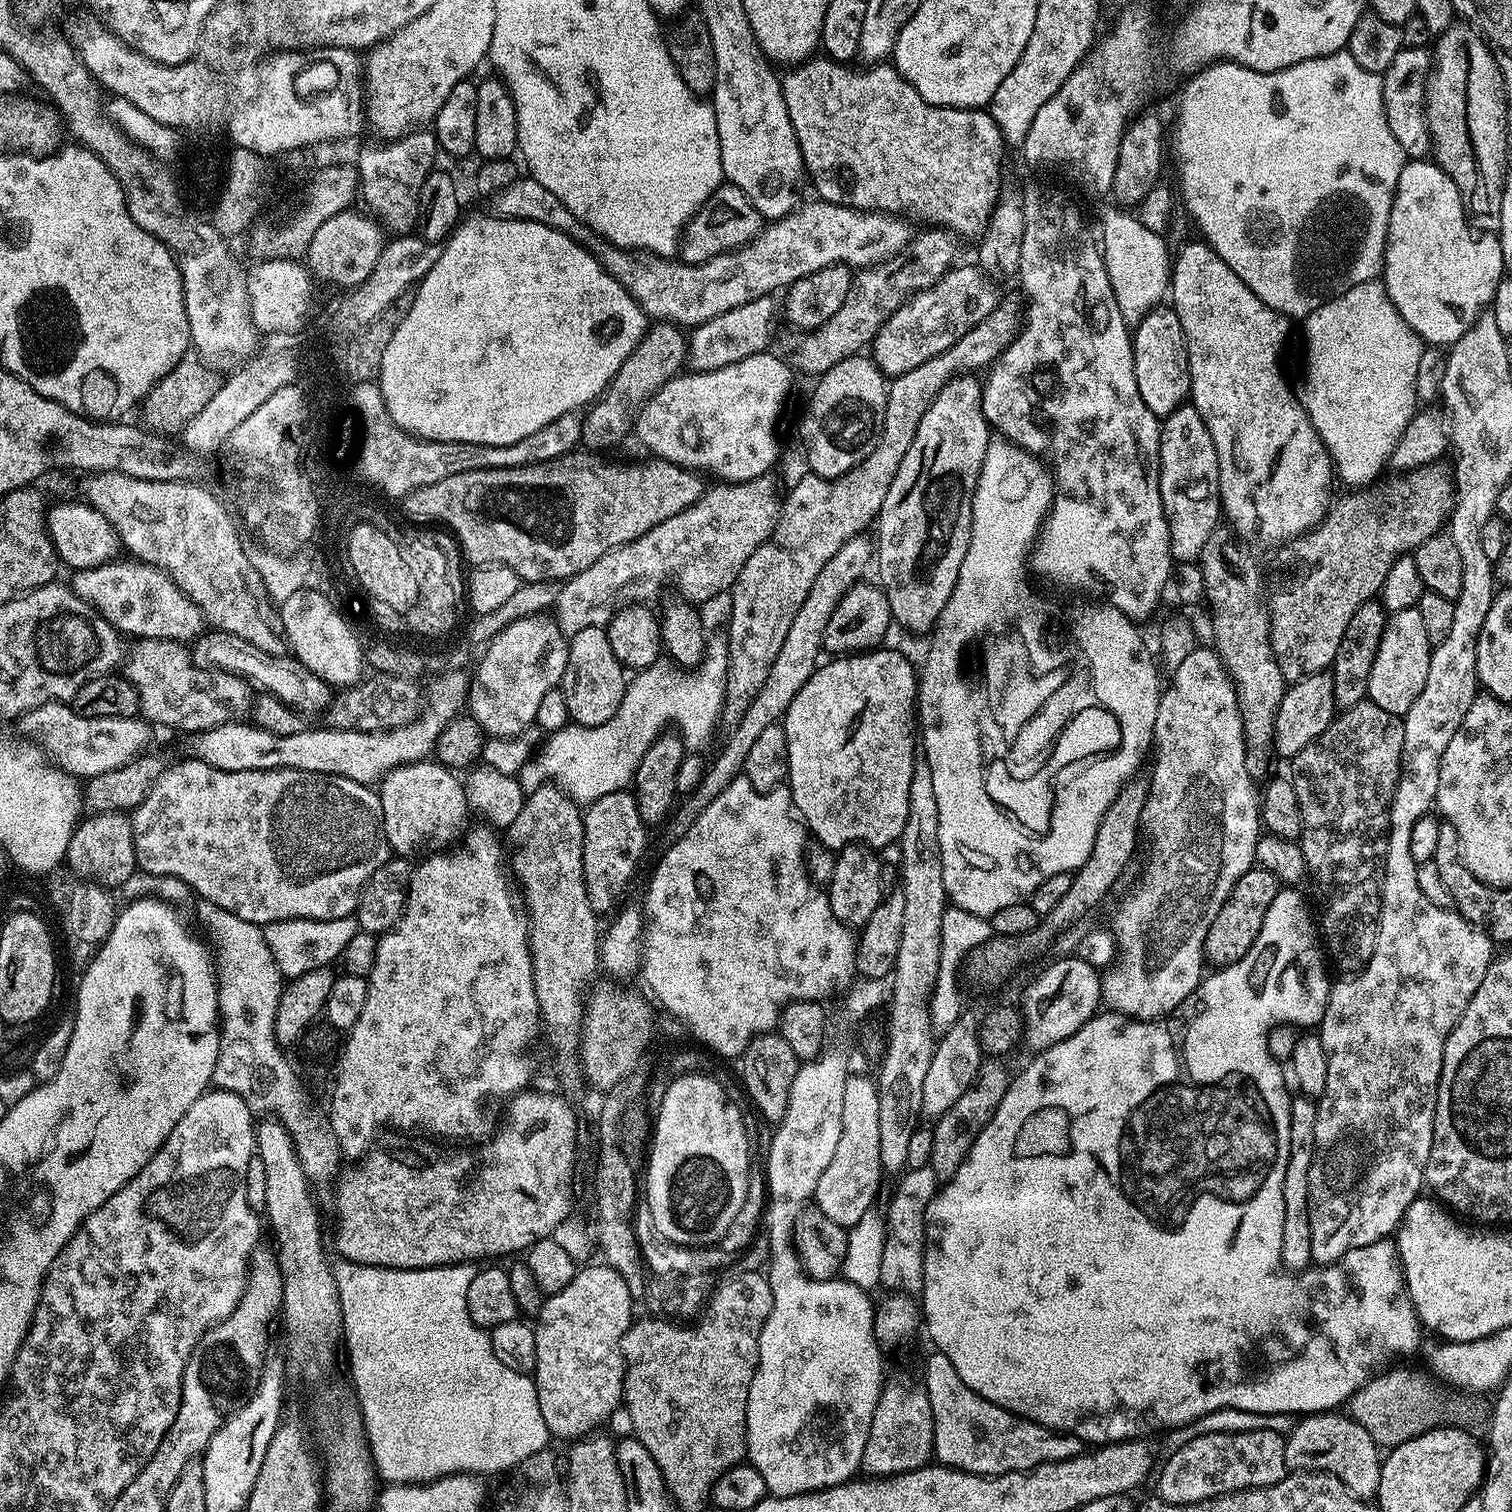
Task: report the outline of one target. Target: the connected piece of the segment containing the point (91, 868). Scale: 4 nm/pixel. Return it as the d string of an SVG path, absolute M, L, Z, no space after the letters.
M97 812L81 819L70 838L66 864L75 875L93 884L119 889L138 872L131 819L123 812Z

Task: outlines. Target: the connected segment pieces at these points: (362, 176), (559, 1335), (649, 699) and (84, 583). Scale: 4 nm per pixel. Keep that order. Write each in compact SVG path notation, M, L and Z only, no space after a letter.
M412 130L399 138L389 139L382 143L381 148L364 148L360 152L360 164L358 163L358 192L364 200L373 208L371 211L376 213L389 229L393 228L393 233L408 234L417 227L420 211L418 202L422 194L422 182L434 171L432 164L438 157L438 145L436 143L436 133L432 130Z
M603 1262L592 1264L589 1268L581 1267L577 1271L575 1278L570 1282L570 1286L566 1286L566 1290L558 1290L545 1299L539 1317L534 1324L536 1329L536 1370L534 1379L536 1393L538 1394L538 1410L542 1410L542 1419L546 1422L549 1433L553 1437L568 1436L567 1438L579 1438L595 1429L592 1427L595 1424L602 1423L615 1408L619 1409L621 1407L624 1399L624 1355L620 1349L620 1343L628 1327L634 1323L632 1304L634 1304L634 1298L630 1294L630 1290L626 1290L626 1282L622 1282L620 1275Z
M653 666L650 668L645 668L643 670L637 671L635 673L636 676L627 681L624 697L622 698L622 706L620 709L616 711L616 716L614 718L610 718L610 722L606 722L602 726L594 726L593 728L583 728L581 724L568 723L565 728L562 730L558 730L557 732L551 733L539 745L538 754L533 755L531 759L527 760L524 765L521 766L520 771L518 773L518 779L520 784L525 790L525 793L533 792L538 785L548 782L555 782L559 784L565 792L568 793L569 796L572 797L573 800L579 802L581 805L587 806L592 803L593 800L597 800L598 798L602 798L602 794L610 794L611 792L618 792L624 789L627 789L629 785L633 783L633 776L636 772L637 766L639 766L639 762L644 754L646 754L647 748L652 744L652 741L655 737L660 734L669 724L667 724L670 720L674 720L678 725L678 730L680 734L683 736L683 740L685 745L692 746L692 744L704 744L708 739L712 736L712 731L715 728L718 728L718 717L720 714L720 707L722 706L722 702L724 701L724 681L721 679L719 675L711 676L710 673L701 671L697 674L695 671L680 671L676 670L676 673L672 672L659 672L659 667Z
M113 558L108 563L92 569L82 569L71 573L70 587L90 607L95 608L106 622L115 626L117 632L136 636L140 640L179 640L181 642L195 641L196 637L205 631L206 621L200 613L200 607L174 583L172 577L163 568L145 564L135 558L120 560Z

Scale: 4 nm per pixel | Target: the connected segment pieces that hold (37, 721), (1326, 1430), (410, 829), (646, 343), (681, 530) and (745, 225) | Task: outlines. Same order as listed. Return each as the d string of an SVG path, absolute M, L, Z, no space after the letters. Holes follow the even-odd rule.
M59 700L30 710L25 716L19 717L18 724L20 724L19 731L23 735L35 740L48 753L49 757L54 758L59 767L77 778L91 778L126 766L147 749L144 747L147 746L148 739L152 736L151 730L153 731L149 721L143 718L131 720L126 718L86 718L82 714L78 714L75 707Z
M1333 1410L1297 1419L1284 1442L1288 1467L1292 1470L1329 1472L1331 1476L1339 1478L1354 1495L1361 1498L1375 1497L1380 1481L1381 1449L1366 1426L1352 1419L1351 1415L1339 1416L1340 1414Z
M425 758L415 764L399 764L379 781L384 837L397 857L412 858L415 852L439 852L447 849L461 835L470 805L465 785L456 776L459 775L453 769Z
M656 322L639 337L634 350L628 352L626 362L618 366L618 374L610 378L602 395L596 397L587 409L580 426L580 438L583 447L596 450L599 444L616 444L624 435L633 431L636 413L640 407L667 380L685 367L688 359L688 339L685 329L672 322ZM653 327L653 328L652 328Z
M766 475L719 483L714 488L709 487L693 506L664 522L664 532L676 536L676 548L680 546L680 540L684 540L684 580L676 590L685 601L699 604L722 590L731 589L747 558L760 544L771 541L782 507L781 501L774 496L772 479L771 475Z
M727 182L720 185L720 189L701 206L684 226L680 237L678 256L685 264L701 264L721 256L724 252L734 252L756 238L752 234L752 209L755 206L738 190L738 186Z

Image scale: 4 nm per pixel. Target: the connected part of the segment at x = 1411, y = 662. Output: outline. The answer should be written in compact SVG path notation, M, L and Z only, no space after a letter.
M1416 608L1391 613L1387 617L1382 642L1374 658L1374 670L1370 670L1367 699L1382 706L1382 710L1390 710L1390 714L1404 717L1410 706L1414 706L1414 698L1422 694L1422 686L1426 686L1433 647L1430 638L1426 638L1422 614L1418 614Z

